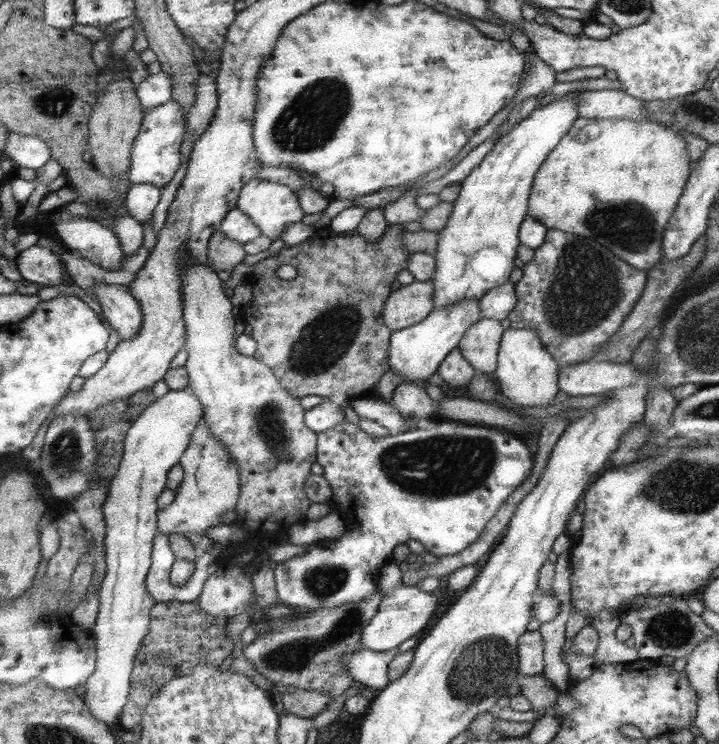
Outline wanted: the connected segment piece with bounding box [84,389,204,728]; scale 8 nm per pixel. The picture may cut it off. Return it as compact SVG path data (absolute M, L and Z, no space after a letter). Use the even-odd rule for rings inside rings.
M187 389L168 390L164 396L154 400L130 426L125 436L125 450L121 455L118 471L109 482L106 501L102 506L106 533L104 536L105 575L100 582L99 607L93 628L97 646L97 667L94 675L86 684L84 699L95 715L107 728L113 726L126 704L130 675L134 669L134 659L142 640L148 632L149 610L155 604L154 598L147 593L146 576L150 568L150 552L153 550L153 538L158 533L157 498L166 488L170 468L182 458L183 451L190 443L191 435L198 422L202 420L204 409L202 403Z

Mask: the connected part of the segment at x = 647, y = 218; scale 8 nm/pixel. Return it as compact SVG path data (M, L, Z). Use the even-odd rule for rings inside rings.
M578 117L571 125L570 132L563 136L545 163L538 168L530 191L528 215L547 229L559 229L593 238L627 265L648 272L662 260L661 236L671 212L675 211L679 196L685 191L683 188L686 187L690 171L690 154L686 150L686 142L679 133L665 125L633 120L592 121ZM595 122L599 127L599 134L595 138L585 142L575 138L581 128Z

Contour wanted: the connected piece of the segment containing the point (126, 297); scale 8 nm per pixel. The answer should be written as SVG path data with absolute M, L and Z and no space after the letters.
M95 283L93 299L98 304L98 311L107 324L117 332L120 339L131 339L141 330L142 311L138 301L124 289L124 285Z

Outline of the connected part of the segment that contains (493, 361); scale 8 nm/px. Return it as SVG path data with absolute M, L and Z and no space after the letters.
M480 318L462 336L458 349L461 356L475 369L492 374L497 367L497 354L502 338L500 320Z

